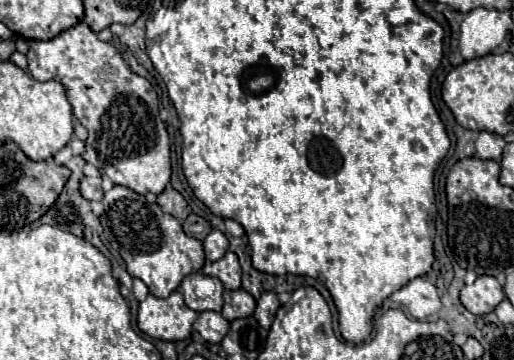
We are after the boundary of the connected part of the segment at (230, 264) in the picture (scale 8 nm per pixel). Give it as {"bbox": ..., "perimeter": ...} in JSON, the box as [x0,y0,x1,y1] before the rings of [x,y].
{"bbox":[203,251,241,289],"perimeter":[[[227,251],[219,261],[207,263],[203,267],[205,275],[219,277],[225,285],[225,289],[239,289],[241,287],[241,267],[237,261],[237,255],[233,251]]]}

